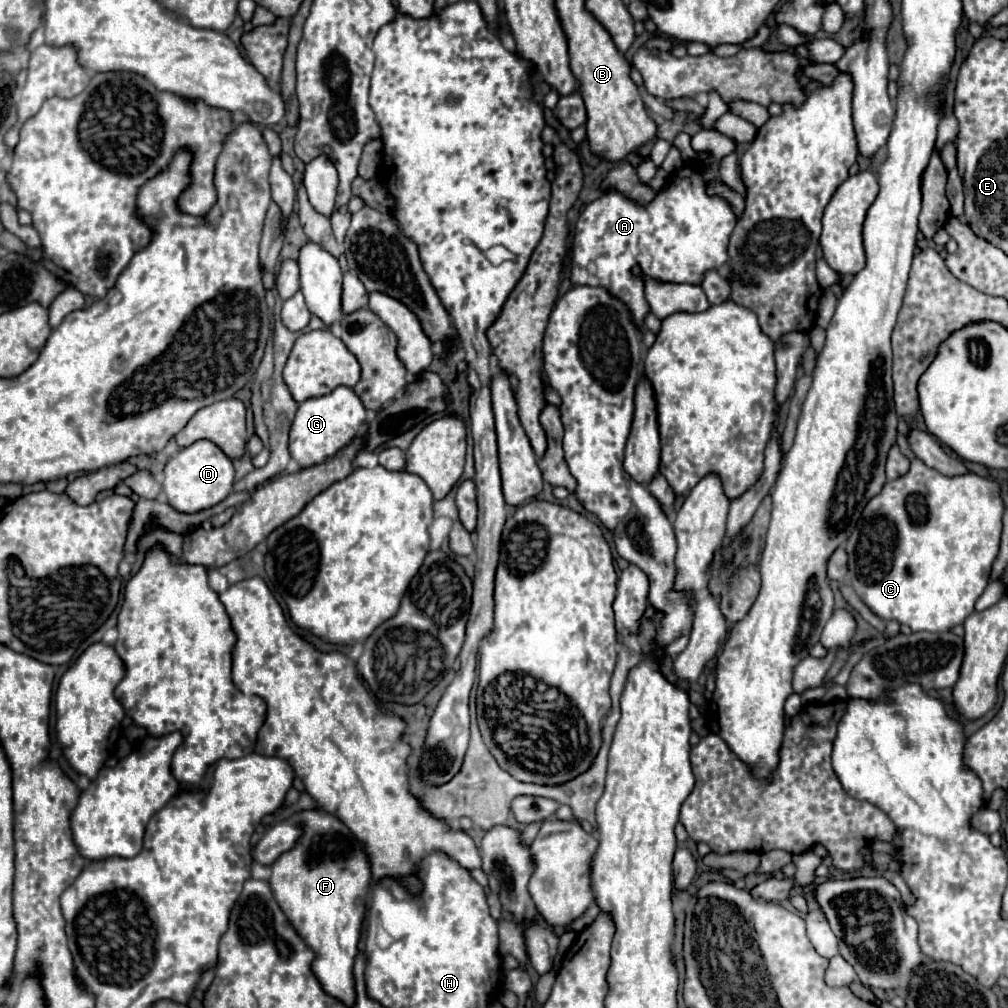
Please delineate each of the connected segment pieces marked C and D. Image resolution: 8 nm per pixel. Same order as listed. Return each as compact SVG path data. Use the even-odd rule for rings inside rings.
M912 459L910 469L906 475L894 479L894 481L886 481L882 491L872 497L864 511L862 517L856 525L856 529L852 531L852 535L846 541L846 553L848 553L848 577L850 577L850 585L854 587L854 591L860 595L860 599L882 619L890 621L896 619L898 623L910 625L912 631L948 631L954 625L964 623L964 619L974 611L974 603L976 599L982 595L982 591L988 585L988 577L990 577L990 569L992 563L998 555L998 545L1000 545L1000 533L1002 533L1002 513L1004 513L1004 501L1002 501L1002 487L994 481L994 479L986 479L980 477L976 473L964 473L964 475L954 475L954 477L946 477L942 473L938 473L936 469L926 467L922 461Z
M200 439L190 447L180 449L164 467L164 493L168 503L182 513L196 513L208 507L214 507L232 493L234 483L234 465L232 459L212 441Z

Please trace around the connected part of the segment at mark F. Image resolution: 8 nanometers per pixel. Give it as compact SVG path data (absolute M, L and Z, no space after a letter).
M322 809L300 811L296 825L302 829L302 835L290 851L272 863L270 887L296 933L316 951L312 969L326 993L352 1007L356 999L352 965L370 893L368 857L358 839L334 815Z

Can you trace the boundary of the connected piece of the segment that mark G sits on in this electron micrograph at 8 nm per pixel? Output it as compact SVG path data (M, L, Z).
M336 387L332 393L306 399L300 403L296 419L290 429L290 455L300 467L310 467L332 457L346 447L362 429L366 421L366 407L350 387Z

